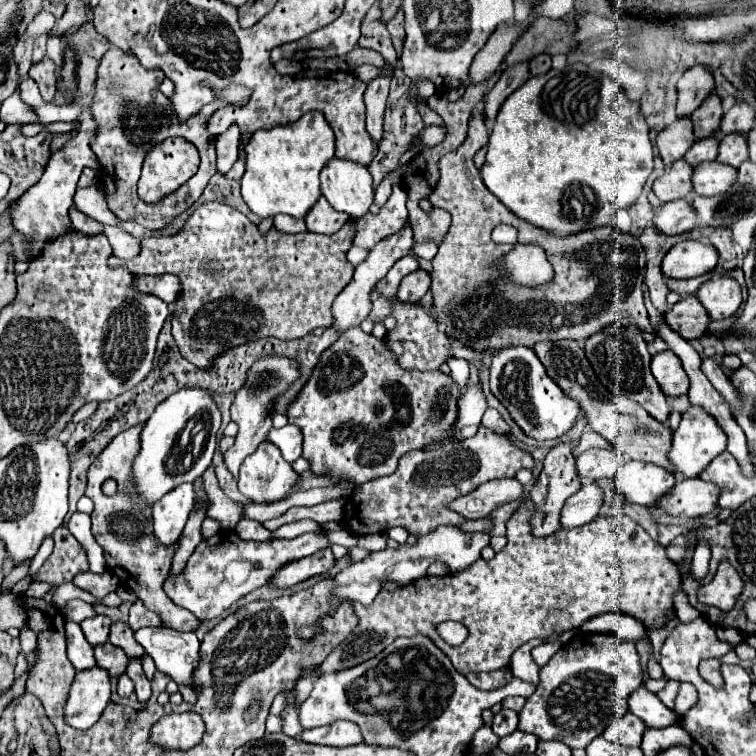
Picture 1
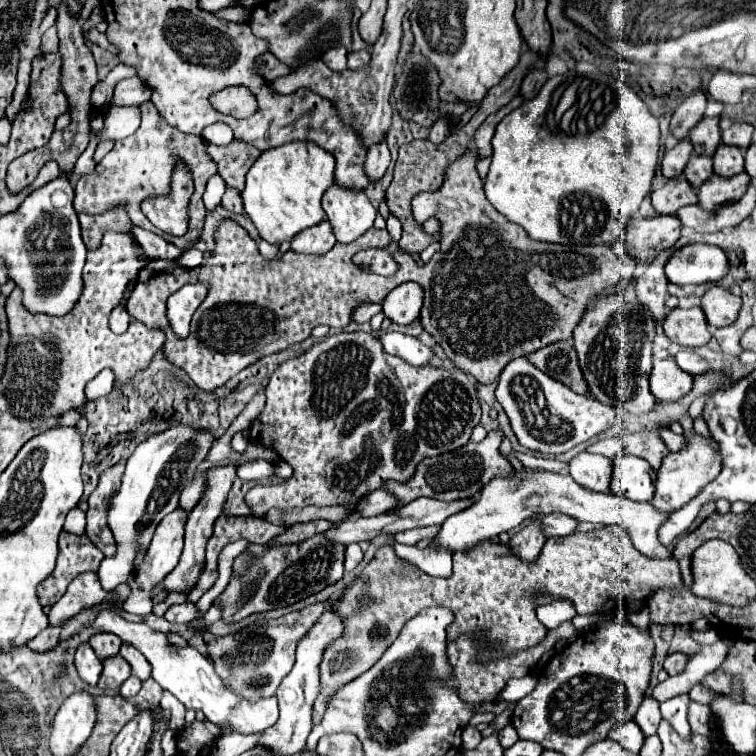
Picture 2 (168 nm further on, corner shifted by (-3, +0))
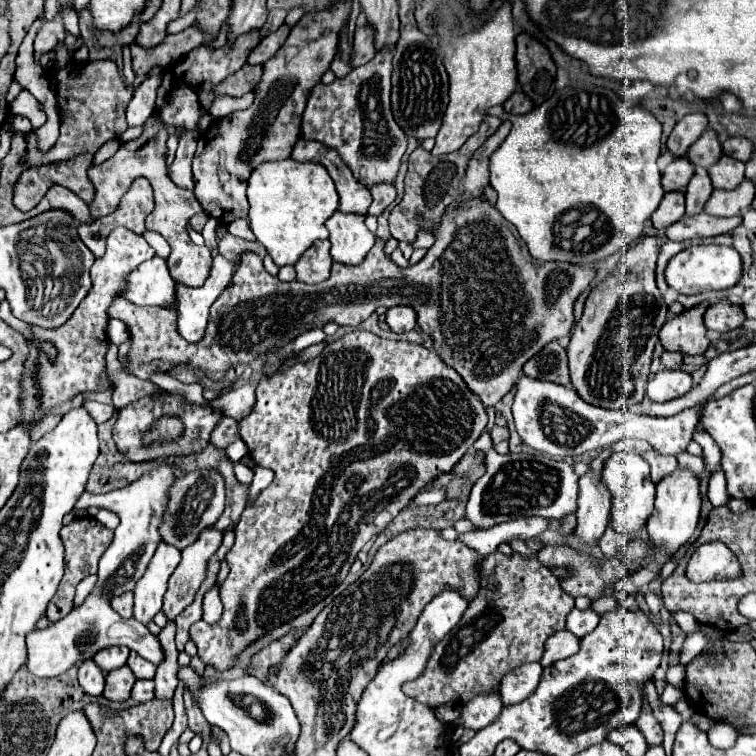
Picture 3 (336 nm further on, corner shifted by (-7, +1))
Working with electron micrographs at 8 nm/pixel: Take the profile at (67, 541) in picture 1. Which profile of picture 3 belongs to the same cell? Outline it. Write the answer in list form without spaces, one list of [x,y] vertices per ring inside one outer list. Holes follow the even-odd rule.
[[[79,516],[75,518],[71,524],[63,526],[61,530],[61,540],[65,546],[65,574],[63,580],[59,584],[57,594],[53,596],[53,600],[47,606],[45,616],[49,618],[49,622],[57,622],[59,618],[67,616],[67,612],[73,608],[73,598],[75,598],[75,586],[89,574],[97,574],[97,562],[101,558],[101,554],[107,550],[109,542],[113,538],[113,530],[105,528],[101,522],[97,522],[93,516]]]

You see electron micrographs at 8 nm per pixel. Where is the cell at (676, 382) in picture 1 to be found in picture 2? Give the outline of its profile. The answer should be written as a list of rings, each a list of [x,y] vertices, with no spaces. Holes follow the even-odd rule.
[[[667,357],[667,359],[657,359],[653,361],[653,371],[651,371],[651,393],[655,395],[655,399],[659,401],[677,401],[681,397],[685,397],[693,387],[693,375],[683,371],[677,363],[675,357]]]

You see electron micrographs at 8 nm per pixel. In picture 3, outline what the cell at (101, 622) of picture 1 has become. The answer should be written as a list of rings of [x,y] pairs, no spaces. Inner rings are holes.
[[[111,646],[111,648],[105,648],[105,650],[99,650],[93,658],[93,662],[105,672],[109,674],[111,670],[117,670],[121,668],[125,662],[127,662],[127,656],[129,656],[129,650],[125,646]]]

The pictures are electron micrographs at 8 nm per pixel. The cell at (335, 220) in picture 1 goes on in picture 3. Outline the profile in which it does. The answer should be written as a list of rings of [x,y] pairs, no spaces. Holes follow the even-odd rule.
[[[321,240],[315,242],[295,264],[297,270],[297,280],[305,282],[305,284],[317,284],[329,278],[331,272],[331,256],[329,256],[329,240]]]

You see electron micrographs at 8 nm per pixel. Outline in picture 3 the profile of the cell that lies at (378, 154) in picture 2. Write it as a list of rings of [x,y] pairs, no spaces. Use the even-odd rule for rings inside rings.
[[[379,184],[371,188],[371,196],[373,196],[373,204],[369,206],[369,214],[379,216],[397,198],[397,192],[391,184]]]

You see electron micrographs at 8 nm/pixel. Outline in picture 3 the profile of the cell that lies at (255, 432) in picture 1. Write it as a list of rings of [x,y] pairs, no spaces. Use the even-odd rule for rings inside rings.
[[[207,528],[199,534],[195,544],[183,550],[181,564],[169,578],[169,588],[163,598],[163,614],[167,616],[167,620],[175,622],[175,618],[193,602],[195,592],[205,578],[207,560],[221,546],[221,538],[223,534],[219,534],[215,528]]]

